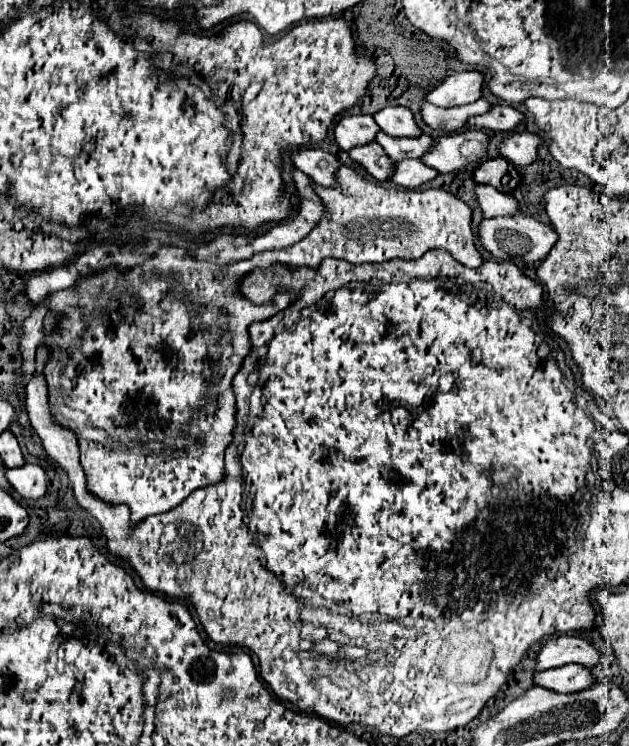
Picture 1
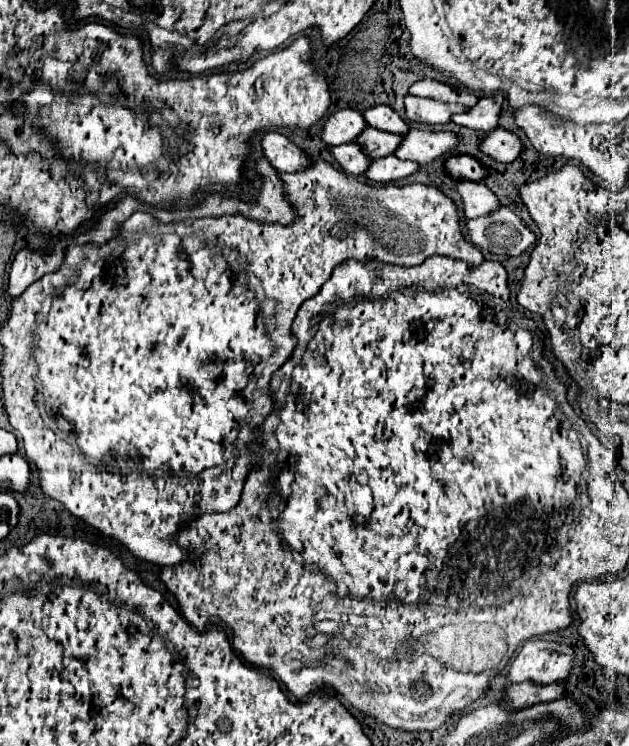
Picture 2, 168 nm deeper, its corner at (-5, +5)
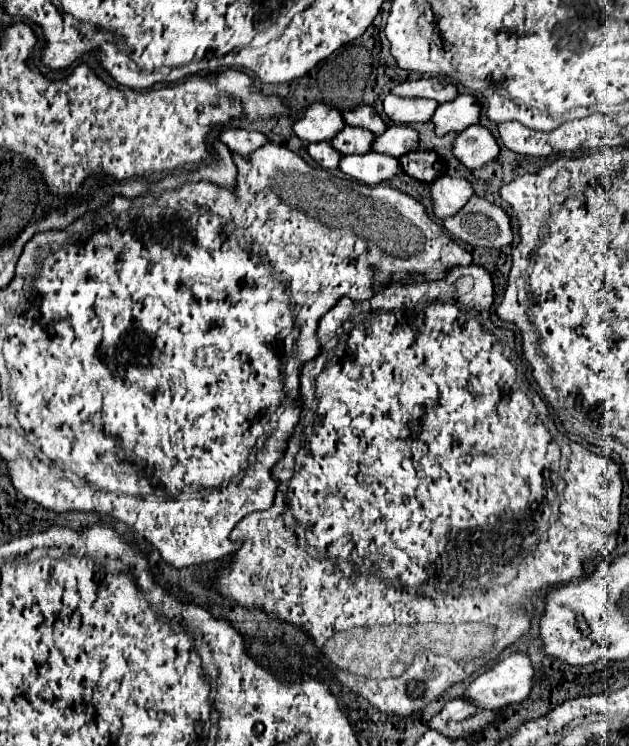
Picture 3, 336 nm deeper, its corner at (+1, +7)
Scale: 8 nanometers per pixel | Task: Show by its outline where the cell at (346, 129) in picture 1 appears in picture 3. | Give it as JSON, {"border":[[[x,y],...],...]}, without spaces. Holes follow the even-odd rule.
{"border":[[[312,103],[292,129],[306,143],[320,143],[334,139],[344,125],[344,117],[338,109],[328,107],[326,103]]]}

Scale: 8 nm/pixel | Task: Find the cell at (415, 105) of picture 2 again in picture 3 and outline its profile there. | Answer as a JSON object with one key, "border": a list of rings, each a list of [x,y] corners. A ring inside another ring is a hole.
{"border":[[[388,93],[384,97],[384,113],[394,123],[418,123],[430,121],[432,111],[436,111],[438,103],[434,99],[400,99],[398,95]]]}

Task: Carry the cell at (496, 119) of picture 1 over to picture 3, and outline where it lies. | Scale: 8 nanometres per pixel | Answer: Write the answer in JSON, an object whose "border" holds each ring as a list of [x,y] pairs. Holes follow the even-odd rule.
{"border":[[[458,95],[454,101],[438,105],[432,123],[436,125],[436,135],[446,135],[448,131],[460,133],[480,123],[480,105],[472,95]]]}

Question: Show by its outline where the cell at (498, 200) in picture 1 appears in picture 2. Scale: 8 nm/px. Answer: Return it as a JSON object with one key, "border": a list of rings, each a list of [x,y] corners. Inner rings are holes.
{"border":[[[460,181],[456,185],[456,191],[462,197],[462,213],[466,219],[482,217],[500,207],[500,201],[484,183]]]}

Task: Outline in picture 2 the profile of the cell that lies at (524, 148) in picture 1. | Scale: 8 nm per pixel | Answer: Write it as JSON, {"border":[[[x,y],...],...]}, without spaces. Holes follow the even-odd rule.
{"border":[[[496,127],[492,133],[488,133],[480,141],[478,149],[482,153],[486,153],[488,157],[492,157],[494,161],[498,161],[498,163],[512,163],[520,155],[522,143],[512,131]]]}

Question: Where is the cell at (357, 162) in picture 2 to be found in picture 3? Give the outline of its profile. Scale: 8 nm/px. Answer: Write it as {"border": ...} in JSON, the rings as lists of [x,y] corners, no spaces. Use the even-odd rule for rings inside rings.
{"border":[[[324,141],[308,145],[308,153],[312,159],[316,159],[326,169],[336,169],[342,159],[342,155],[330,143],[324,143]]]}

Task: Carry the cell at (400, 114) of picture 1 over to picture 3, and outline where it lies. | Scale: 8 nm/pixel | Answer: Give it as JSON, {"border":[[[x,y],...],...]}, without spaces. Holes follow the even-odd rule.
{"border":[[[360,105],[352,111],[344,111],[342,113],[346,125],[352,127],[364,127],[368,131],[372,131],[374,135],[382,135],[386,131],[386,123],[384,119],[376,113],[376,109],[372,105]]]}

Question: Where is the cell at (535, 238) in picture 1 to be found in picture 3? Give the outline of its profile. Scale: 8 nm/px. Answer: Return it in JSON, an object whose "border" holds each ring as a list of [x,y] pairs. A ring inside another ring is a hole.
{"border":[[[474,195],[458,215],[444,219],[444,227],[452,237],[474,247],[500,249],[514,239],[510,215],[478,195]]]}

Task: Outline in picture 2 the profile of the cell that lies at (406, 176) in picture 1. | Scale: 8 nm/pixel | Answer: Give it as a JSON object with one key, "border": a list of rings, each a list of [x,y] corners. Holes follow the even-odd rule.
{"border":[[[386,155],[386,157],[374,159],[368,165],[364,175],[374,183],[390,183],[396,179],[404,179],[414,171],[418,171],[418,165],[414,165],[414,161],[402,161],[394,155]]]}

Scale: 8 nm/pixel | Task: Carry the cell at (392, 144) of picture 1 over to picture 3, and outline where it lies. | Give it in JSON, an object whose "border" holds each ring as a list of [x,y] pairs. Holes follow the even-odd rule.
{"border":[[[346,125],[340,135],[336,135],[330,143],[334,145],[334,149],[338,149],[342,155],[364,155],[368,151],[372,151],[372,139],[376,139],[376,135],[372,135],[370,131],[364,131],[360,127],[350,127]]]}

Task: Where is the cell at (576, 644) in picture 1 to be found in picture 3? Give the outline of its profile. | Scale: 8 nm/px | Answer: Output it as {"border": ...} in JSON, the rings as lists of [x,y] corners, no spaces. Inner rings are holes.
{"border":[[[512,653],[470,683],[464,697],[482,709],[500,709],[524,701],[534,685],[530,655]]]}

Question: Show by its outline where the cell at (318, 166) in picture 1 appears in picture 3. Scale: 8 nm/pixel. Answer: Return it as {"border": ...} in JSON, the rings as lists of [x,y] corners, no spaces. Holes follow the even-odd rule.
{"border":[[[224,129],[220,133],[220,141],[226,143],[234,153],[242,155],[244,159],[248,159],[248,155],[252,155],[252,151],[260,149],[262,145],[268,143],[268,137],[260,131],[246,131],[246,129]]]}

